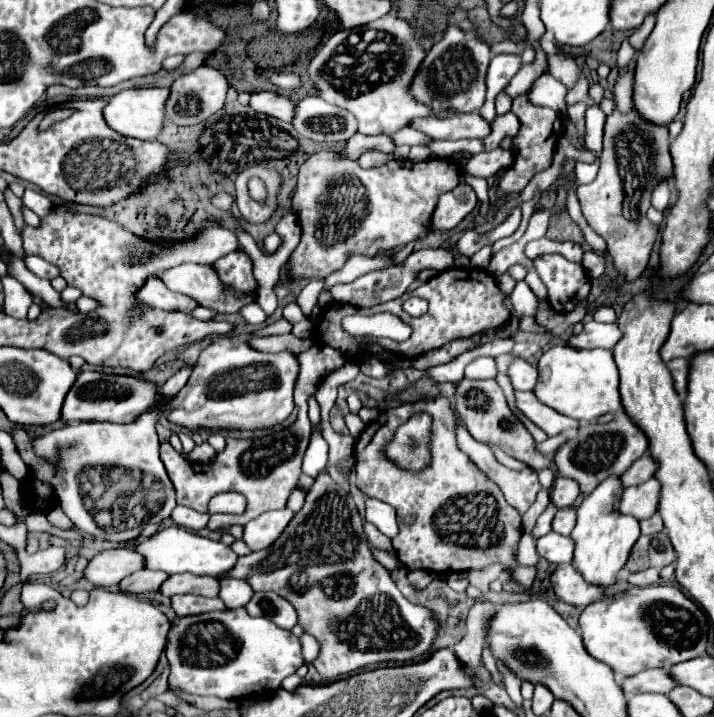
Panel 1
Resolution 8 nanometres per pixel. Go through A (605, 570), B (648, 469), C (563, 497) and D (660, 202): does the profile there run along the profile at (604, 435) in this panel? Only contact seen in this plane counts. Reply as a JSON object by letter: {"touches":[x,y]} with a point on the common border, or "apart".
{"A":{"touches":[599,484]},"B":{"touches":[632,462]},"C":{"touches":[574,480]},"D":"apart"}

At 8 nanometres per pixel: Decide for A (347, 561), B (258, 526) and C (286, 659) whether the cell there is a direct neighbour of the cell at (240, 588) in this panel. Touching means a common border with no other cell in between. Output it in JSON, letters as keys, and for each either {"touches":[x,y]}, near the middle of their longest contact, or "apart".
{"A":{"touches":[243,580]},"B":"apart","C":{"touches":[234,608]}}

